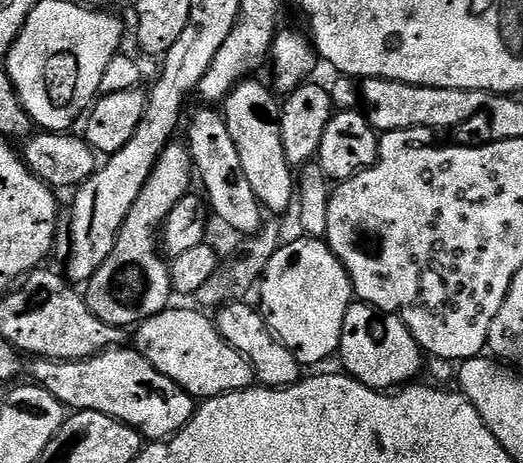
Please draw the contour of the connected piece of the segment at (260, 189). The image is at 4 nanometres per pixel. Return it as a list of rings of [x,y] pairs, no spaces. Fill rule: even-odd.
[[[242,81],[225,96],[223,116],[231,138],[239,151],[243,171],[251,181],[255,197],[262,208],[269,211],[285,211],[295,203],[295,171],[285,157],[281,125],[279,122],[279,99],[268,86]]]

